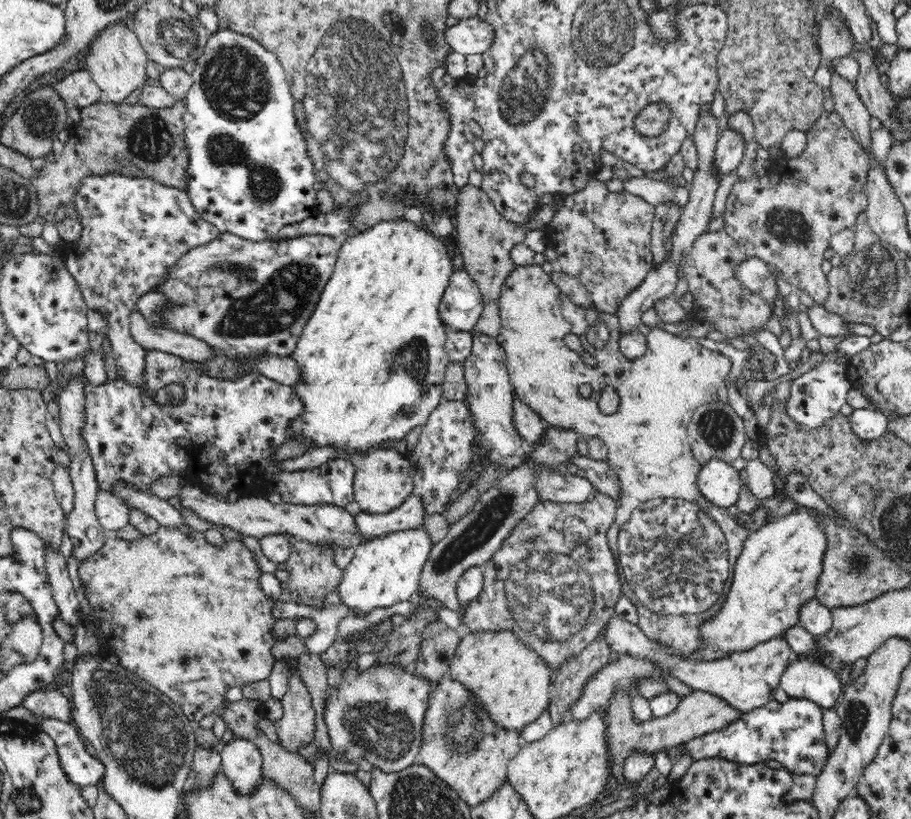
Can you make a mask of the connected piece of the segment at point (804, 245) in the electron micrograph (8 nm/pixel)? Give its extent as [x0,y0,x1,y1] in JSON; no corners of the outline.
[723,111,876,306]

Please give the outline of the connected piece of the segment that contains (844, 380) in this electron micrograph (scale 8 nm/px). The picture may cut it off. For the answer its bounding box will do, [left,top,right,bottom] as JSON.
[784,359,851,430]

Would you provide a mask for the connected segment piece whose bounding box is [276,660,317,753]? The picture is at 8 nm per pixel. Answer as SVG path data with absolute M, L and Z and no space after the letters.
M295 660L290 661L292 674L288 680L288 692L281 701L283 716L276 722L276 743L288 752L298 753L314 740L317 712L308 687L293 672L293 665Z

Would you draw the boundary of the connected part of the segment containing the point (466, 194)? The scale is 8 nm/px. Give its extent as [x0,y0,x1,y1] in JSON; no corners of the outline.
[455,183,555,336]

